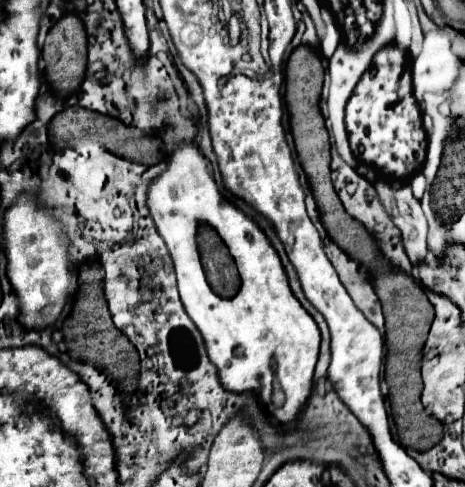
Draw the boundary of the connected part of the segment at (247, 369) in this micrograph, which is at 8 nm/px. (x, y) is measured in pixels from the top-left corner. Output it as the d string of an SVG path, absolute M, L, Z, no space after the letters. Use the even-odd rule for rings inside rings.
M180 142L164 162L164 172L148 186L146 206L174 260L180 300L204 336L208 356L218 368L222 386L232 392L254 390L266 404L266 410L274 418L280 416L276 418L278 422L288 424L296 418L310 396L320 348L320 330L292 294L284 266L262 228L240 208L222 198L200 146L196 142ZM200 225L208 225L206 227L217 232L215 235L219 235L238 264L240 290L232 298L218 296L206 282L197 243ZM236 346L244 348L244 356L234 356L232 350ZM274 384L280 384L286 394L284 408L274 408L272 404Z

